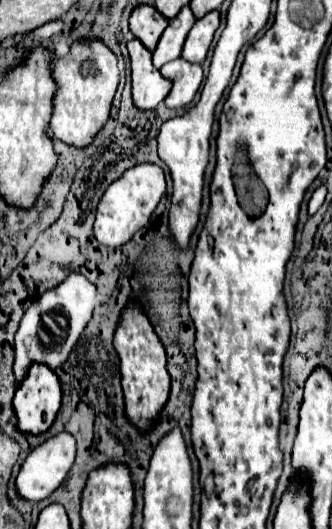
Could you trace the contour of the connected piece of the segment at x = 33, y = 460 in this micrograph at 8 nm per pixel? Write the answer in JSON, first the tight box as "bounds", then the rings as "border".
{"bounds":[16,432,76,502],"border":[[[68,432],[56,434],[54,438],[46,440],[44,444],[40,444],[38,448],[34,448],[26,462],[22,464],[18,476],[16,476],[16,492],[20,498],[28,500],[28,502],[42,502],[46,500],[66,478],[66,474],[70,472],[72,464],[74,464],[74,454],[76,454],[76,442],[72,436],[68,436]]]}

